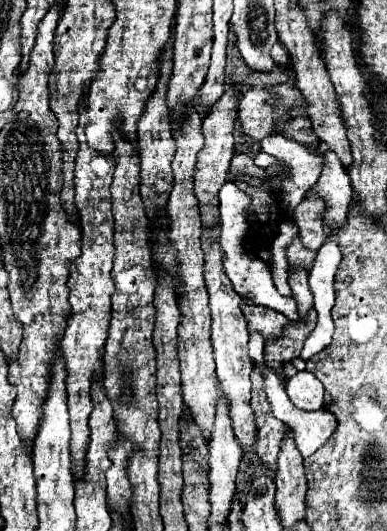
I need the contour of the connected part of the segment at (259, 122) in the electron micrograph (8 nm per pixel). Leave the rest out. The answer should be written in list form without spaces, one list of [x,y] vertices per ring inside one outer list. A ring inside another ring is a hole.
[[[251,87],[239,101],[239,121],[243,133],[255,141],[265,139],[265,135],[277,133],[273,119],[273,91],[265,87]]]

